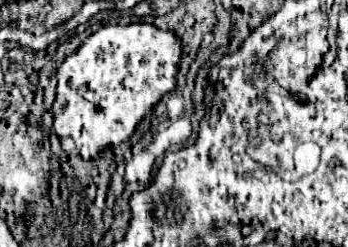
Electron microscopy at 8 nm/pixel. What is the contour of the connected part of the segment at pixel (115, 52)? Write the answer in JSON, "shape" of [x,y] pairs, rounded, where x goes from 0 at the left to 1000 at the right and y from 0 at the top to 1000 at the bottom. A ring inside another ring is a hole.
{"shape":[[[428,93],[388,101],[307,101],[244,158],[244,174],[181,247],[164,287],[164,393],[152,417],[152,514],[170,563],[204,555],[216,571],[221,619],[239,644],[273,644],[302,603],[330,595],[365,571],[405,482],[428,474],[440,433],[463,409],[468,385],[491,377],[509,352],[509,287],[526,231],[526,182],[503,126],[468,126]]]}

